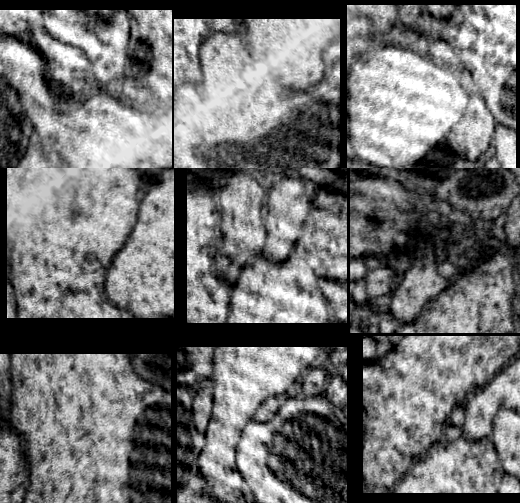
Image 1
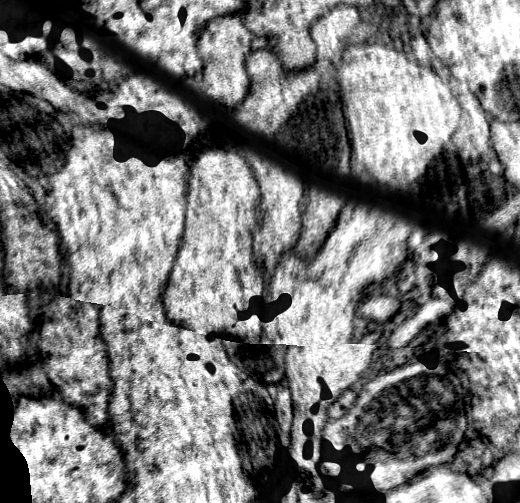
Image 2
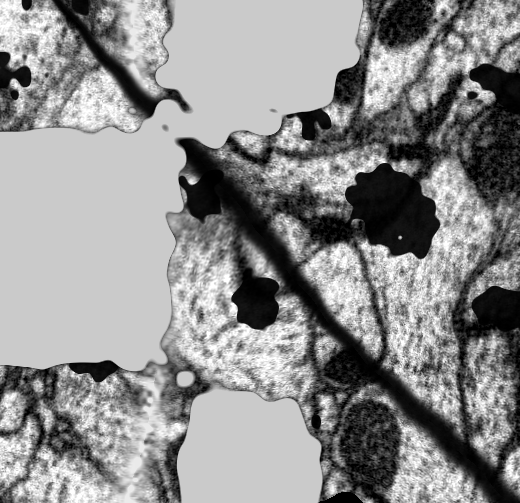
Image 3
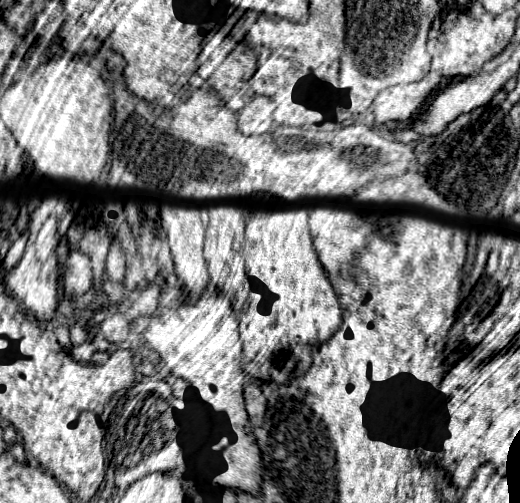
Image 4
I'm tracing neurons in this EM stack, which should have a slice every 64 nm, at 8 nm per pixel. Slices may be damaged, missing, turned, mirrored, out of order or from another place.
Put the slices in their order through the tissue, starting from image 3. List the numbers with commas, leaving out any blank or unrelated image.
3, 2, 1, 4

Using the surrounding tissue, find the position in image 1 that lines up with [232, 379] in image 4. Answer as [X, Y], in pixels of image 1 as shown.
[223, 390]

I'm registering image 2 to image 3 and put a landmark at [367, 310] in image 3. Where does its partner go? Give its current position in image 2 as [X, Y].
[188, 241]

